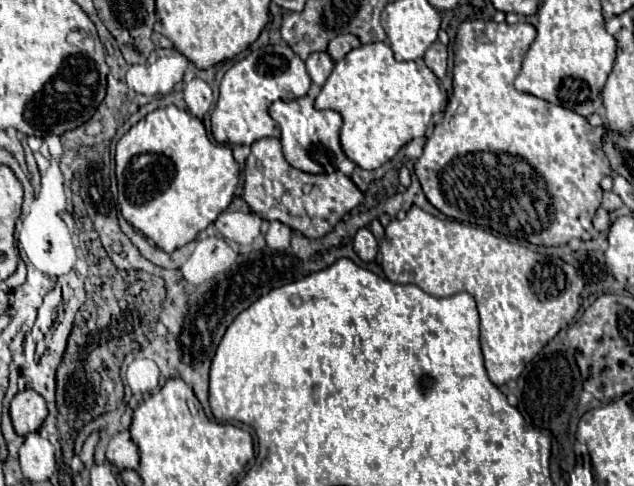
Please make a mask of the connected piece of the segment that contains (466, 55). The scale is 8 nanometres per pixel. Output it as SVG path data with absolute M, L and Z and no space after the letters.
M474 20L474 22L464 22L458 28L456 34L456 48L454 48L454 90L448 102L448 108L444 110L444 118L442 122L434 128L432 136L426 140L424 144L424 154L422 158L416 160L414 164L414 172L422 184L424 196L428 198L428 202L438 208L442 214L446 214L448 218L454 218L458 222L470 222L478 228L484 228L496 236L506 236L508 240L518 240L518 242L530 242L534 246L560 246L560 244L568 244L572 238L580 238L580 240L590 240L596 238L598 232L592 226L592 216L596 212L596 208L602 202L602 188L600 188L600 180L606 174L612 174L610 162L604 154L604 138L608 136L608 128L606 126L590 126L588 120L568 108L562 106L554 106L542 98L536 98L532 94L524 94L518 92L514 88L514 78L518 76L520 68L522 68L522 60L524 54L528 52L530 44L534 42L536 30L532 24L528 22L518 22L518 24L496 24L492 20Z

